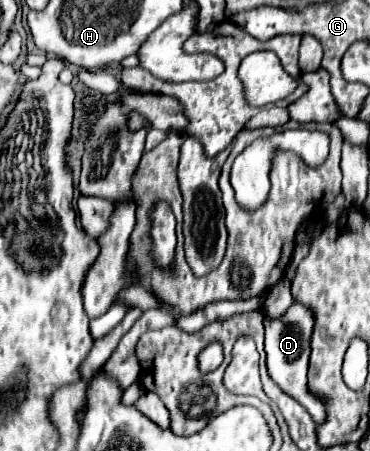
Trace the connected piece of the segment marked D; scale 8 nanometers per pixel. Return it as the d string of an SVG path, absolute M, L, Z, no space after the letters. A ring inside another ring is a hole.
M294 302L294 306L286 312L286 316L282 320L268 320L268 318L264 318L266 354L268 354L266 364L268 364L268 372L270 372L272 380L282 390L286 390L290 396L298 398L298 402L302 402L302 406L306 406L306 410L312 414L312 418L314 418L316 424L324 424L324 420L326 420L324 404L318 402L312 394L308 394L308 380L306 380L312 328L314 328L314 316L300 302Z

